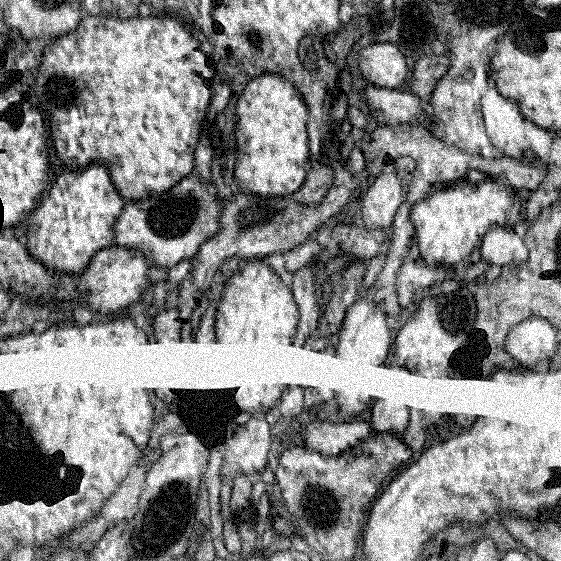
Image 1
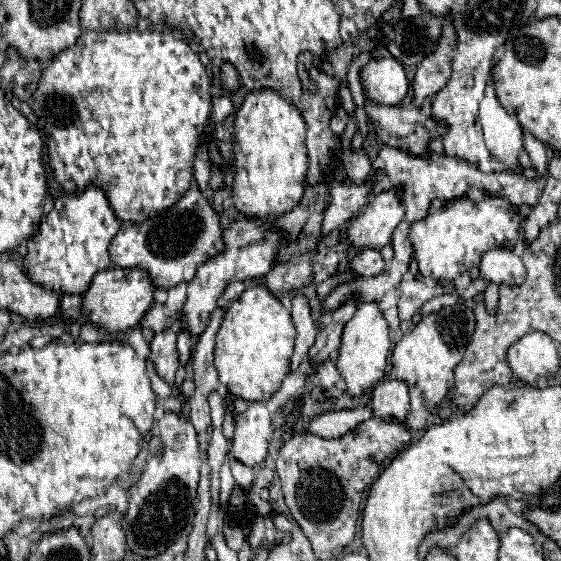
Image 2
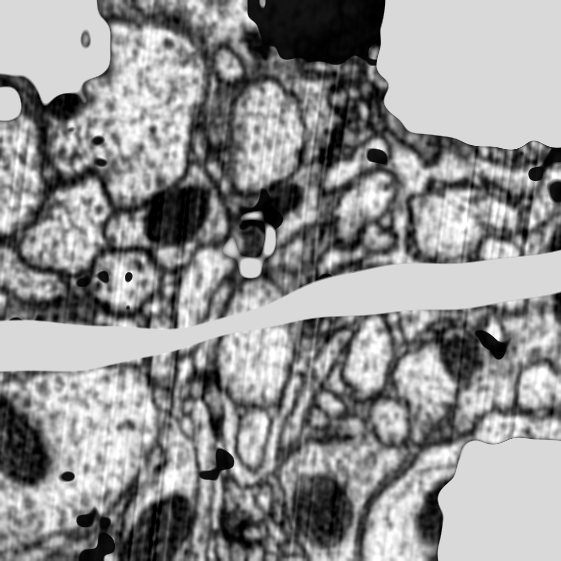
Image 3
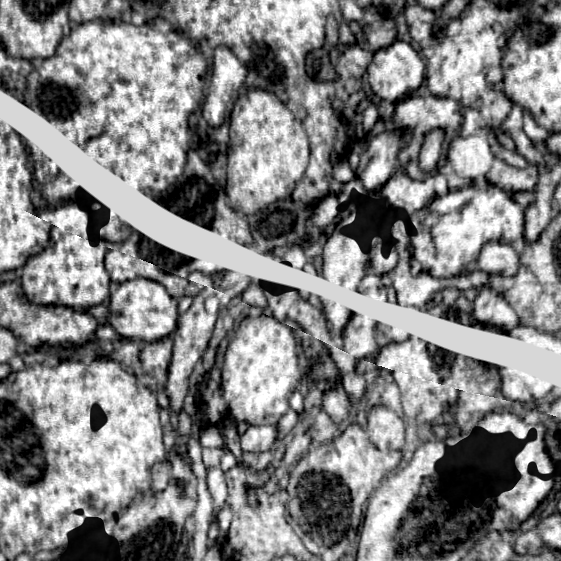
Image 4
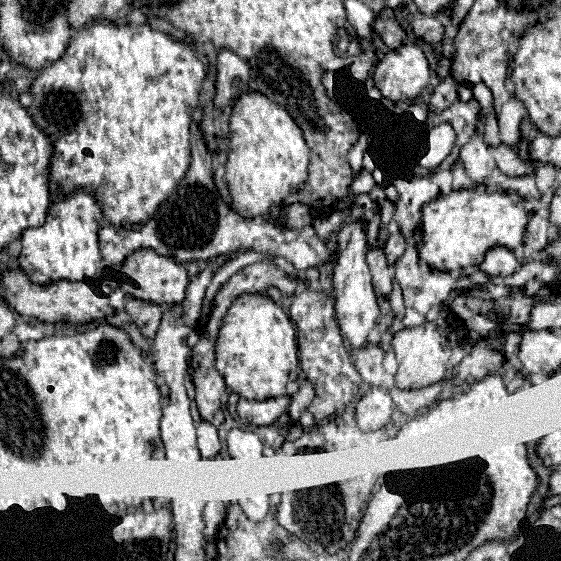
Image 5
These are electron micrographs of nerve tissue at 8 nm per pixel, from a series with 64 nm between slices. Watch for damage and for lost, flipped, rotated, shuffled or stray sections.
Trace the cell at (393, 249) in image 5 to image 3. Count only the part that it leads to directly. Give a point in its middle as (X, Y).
(375, 240)

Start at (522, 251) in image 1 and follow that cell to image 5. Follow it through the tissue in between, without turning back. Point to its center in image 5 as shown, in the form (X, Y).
(500, 262)

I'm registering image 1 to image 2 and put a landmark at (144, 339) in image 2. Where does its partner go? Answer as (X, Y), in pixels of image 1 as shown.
(146, 316)

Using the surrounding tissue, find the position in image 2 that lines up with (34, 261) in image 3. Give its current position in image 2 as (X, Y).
(36, 279)

